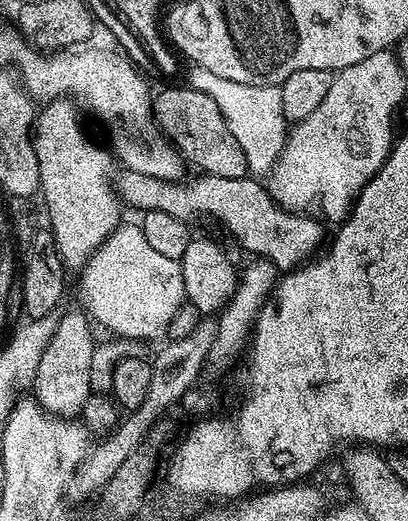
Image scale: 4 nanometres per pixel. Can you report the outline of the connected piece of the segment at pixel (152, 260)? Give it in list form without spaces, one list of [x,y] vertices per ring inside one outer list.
[[[121,224],[116,227],[110,237],[104,241],[100,247],[98,247],[87,264],[84,265],[83,269],[79,271],[78,274],[78,300],[77,302],[97,323],[101,322],[108,330],[113,330],[113,335],[119,336],[121,338],[134,338],[137,340],[149,340],[148,338],[160,338],[163,339],[168,332],[168,325],[170,320],[174,320],[174,312],[178,312],[180,306],[185,305],[186,299],[184,296],[184,285],[182,284],[182,268],[179,262],[170,260],[170,256],[162,256],[160,253],[152,247],[146,240],[146,236],[142,231],[140,231],[139,225],[132,224],[132,226],[127,226],[127,224]]]

